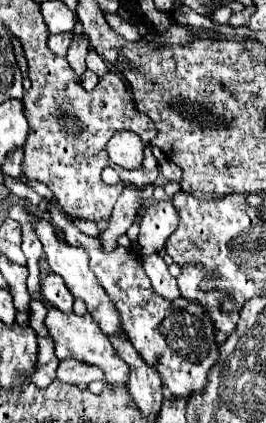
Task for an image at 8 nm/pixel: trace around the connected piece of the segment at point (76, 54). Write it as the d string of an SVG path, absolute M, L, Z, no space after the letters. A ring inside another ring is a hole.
M83 36L83 38L73 38L73 44L71 44L71 48L69 48L69 52L67 52L65 58L67 58L71 70L75 72L77 82L81 82L81 76L83 76L83 72L87 70L87 66L85 66L85 56L87 56L87 52L89 52L89 42L87 42L87 38L85 38L85 36Z

